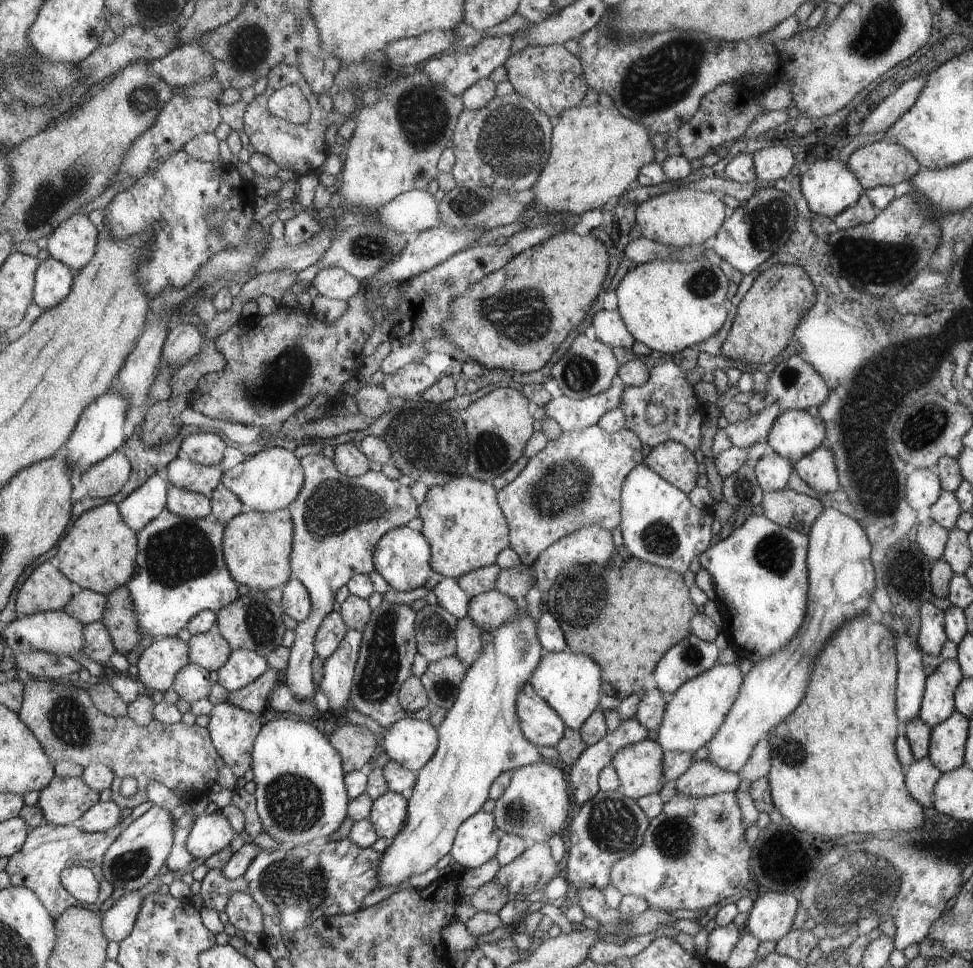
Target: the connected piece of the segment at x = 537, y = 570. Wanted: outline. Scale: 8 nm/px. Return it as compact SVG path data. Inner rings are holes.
M588 525L559 538L558 541L553 542L546 550L543 550L541 556L533 564L533 577L536 580L536 586L544 594L560 573L570 570L574 565L599 564L604 566L609 561L610 556L614 554L614 550L616 550L614 546L616 544L612 542L612 534L605 527L598 525Z

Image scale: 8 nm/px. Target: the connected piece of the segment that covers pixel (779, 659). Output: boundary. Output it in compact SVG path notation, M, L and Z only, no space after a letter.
M832 508L824 512L814 521L808 534L806 564L808 567L808 600L804 622L798 632L790 639L789 645L782 647L767 657L753 664L751 670L743 677L743 681L724 722L720 725L713 740L708 743L708 758L716 766L724 770L740 772L750 758L754 747L766 737L771 729L782 722L802 702L813 673L813 664L819 651L823 649L829 638L851 618L867 613L868 604L873 598L877 582L875 568L871 561L871 542L864 532L863 526L854 517L849 517Z

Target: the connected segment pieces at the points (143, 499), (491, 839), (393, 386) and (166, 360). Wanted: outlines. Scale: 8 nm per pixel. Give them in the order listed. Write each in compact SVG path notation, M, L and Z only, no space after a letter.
M156 474L117 504L123 521L133 531L140 532L166 509L168 485Z
M480 809L457 830L456 840L450 849L452 864L457 871L478 868L494 858L505 832L496 825L492 813Z
M422 362L408 363L401 366L396 372L387 374L382 386L390 396L400 398L414 398L428 390L439 377L436 377Z
M180 323L168 331L162 347L161 362L174 371L195 357L203 345L203 338L198 328L192 324Z

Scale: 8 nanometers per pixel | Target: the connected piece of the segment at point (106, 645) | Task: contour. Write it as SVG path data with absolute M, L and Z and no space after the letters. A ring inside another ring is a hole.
M102 621L84 624L83 633L85 645L83 652L90 660L105 666L114 654L115 648L108 632Z

